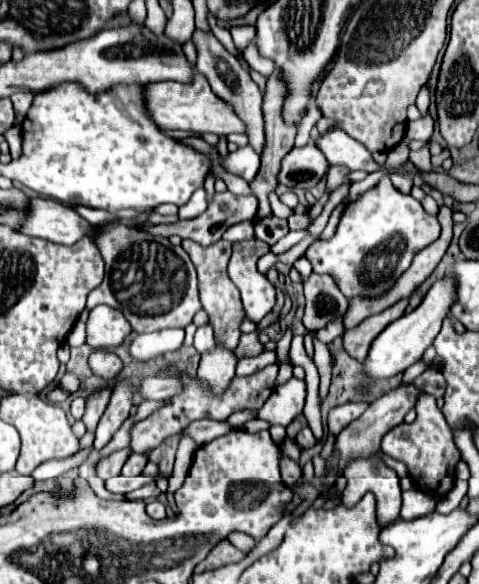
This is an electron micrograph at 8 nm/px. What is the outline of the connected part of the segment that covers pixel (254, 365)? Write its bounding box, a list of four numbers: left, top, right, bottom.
[237,350,277,378]

